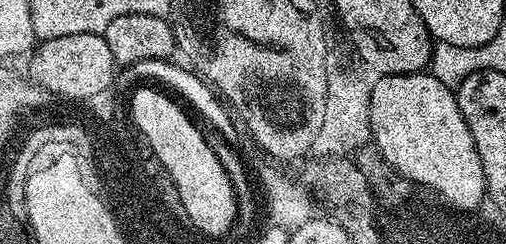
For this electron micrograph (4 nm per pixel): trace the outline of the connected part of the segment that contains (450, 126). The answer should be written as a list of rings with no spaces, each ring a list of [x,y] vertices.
[[[412,72],[406,76],[377,76],[374,81],[369,88],[370,128],[383,159],[401,176],[439,191],[444,197],[450,198],[450,202],[479,206],[482,197],[481,168],[477,168],[479,154],[451,89],[425,72]]]

